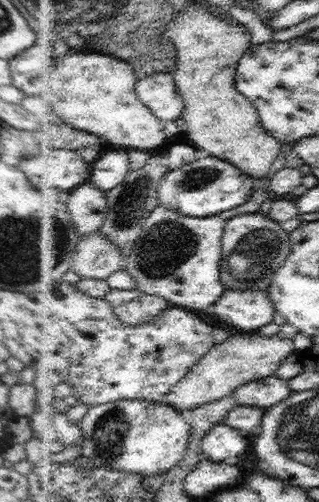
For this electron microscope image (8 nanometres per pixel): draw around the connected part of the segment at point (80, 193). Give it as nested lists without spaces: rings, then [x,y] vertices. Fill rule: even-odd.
[[[89,179],[74,192],[70,192],[70,196],[72,200],[69,202],[69,209],[73,214],[79,235],[84,237],[103,230],[111,209],[109,194]]]

